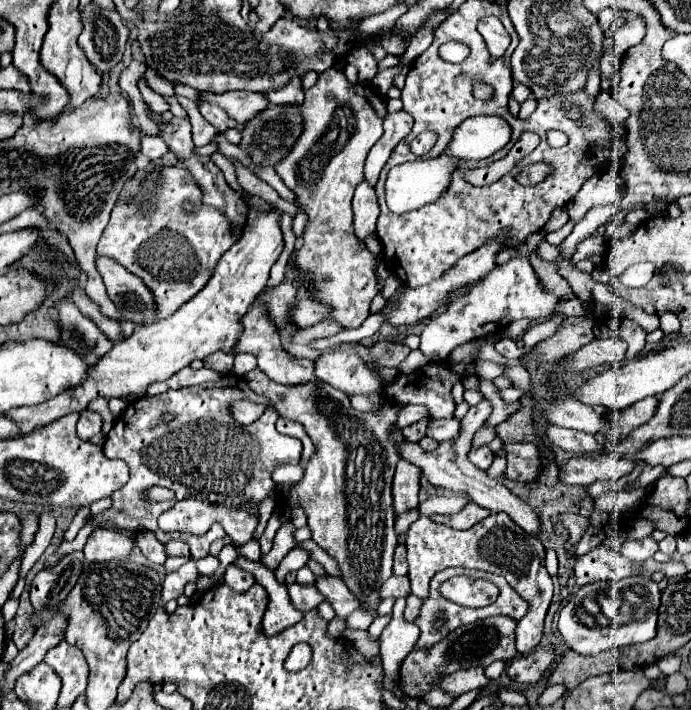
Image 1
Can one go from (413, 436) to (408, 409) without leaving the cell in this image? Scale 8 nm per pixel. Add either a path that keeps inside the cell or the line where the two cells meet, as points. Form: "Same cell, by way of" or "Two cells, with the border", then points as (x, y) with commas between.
Two cells, with the border (402, 429), (416, 422), (419, 422), (421, 419), (430, 418)

